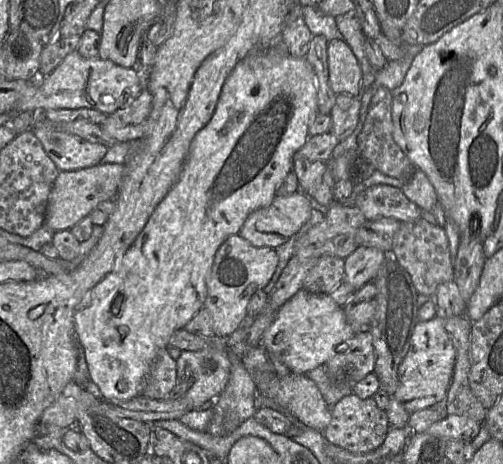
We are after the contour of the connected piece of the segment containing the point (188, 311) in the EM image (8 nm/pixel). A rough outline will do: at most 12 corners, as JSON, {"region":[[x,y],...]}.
{"region":[[282,41],[236,64],[181,174],[74,313],[101,397],[142,394],[219,246],[318,113]]}

